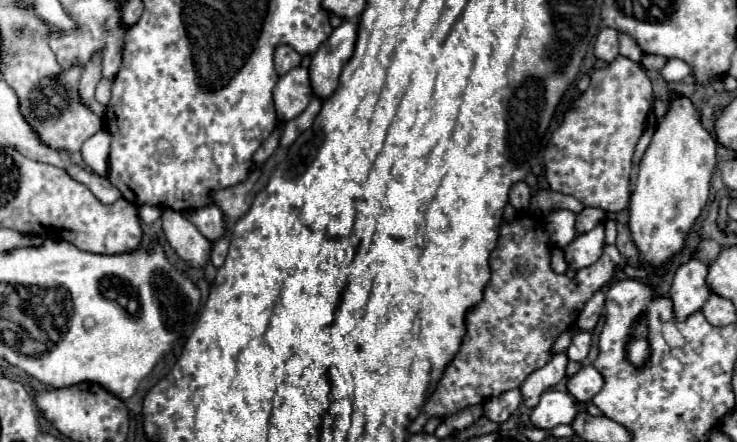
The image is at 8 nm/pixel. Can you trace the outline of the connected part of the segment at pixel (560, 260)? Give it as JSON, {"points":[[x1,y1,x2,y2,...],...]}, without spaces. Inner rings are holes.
{"points":[[552,247,552,257,550,257,552,269,556,273,564,273,566,271,566,261,564,261,564,253,558,247]]}

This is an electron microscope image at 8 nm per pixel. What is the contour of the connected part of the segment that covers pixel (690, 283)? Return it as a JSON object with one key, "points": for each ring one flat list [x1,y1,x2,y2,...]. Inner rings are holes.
{"points":[[688,261,678,267,670,289,676,319,686,319,690,313,702,309,702,305,710,297,706,277,708,265,702,261]]}

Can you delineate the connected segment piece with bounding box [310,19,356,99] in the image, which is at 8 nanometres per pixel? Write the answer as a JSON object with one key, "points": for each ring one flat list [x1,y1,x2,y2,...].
{"points":[[344,19,342,25,338,25,328,41,320,45,320,49,314,53,310,63,310,81,314,95,326,99,334,93,340,69,348,63,348,57,352,57,352,49,356,45,356,23]]}

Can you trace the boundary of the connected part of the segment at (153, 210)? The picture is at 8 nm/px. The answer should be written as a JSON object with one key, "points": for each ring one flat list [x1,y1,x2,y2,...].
{"points":[[142,205,140,207,140,221,146,225,152,225,158,217,160,217,160,209,158,207,150,207,150,205]]}

